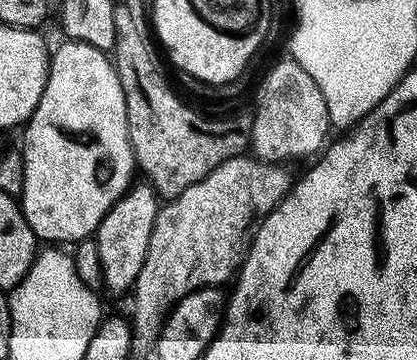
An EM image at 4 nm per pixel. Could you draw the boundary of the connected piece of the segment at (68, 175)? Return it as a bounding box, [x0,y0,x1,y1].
[19,41,135,245]

